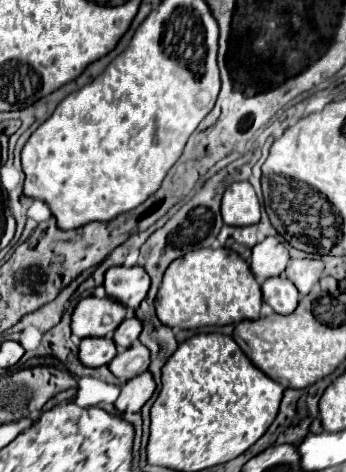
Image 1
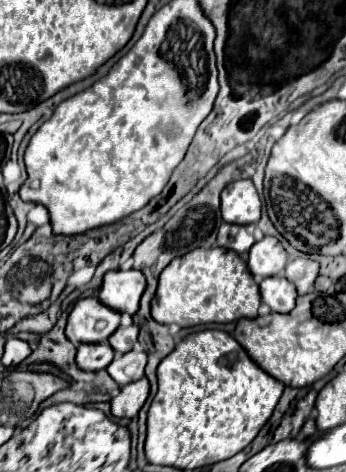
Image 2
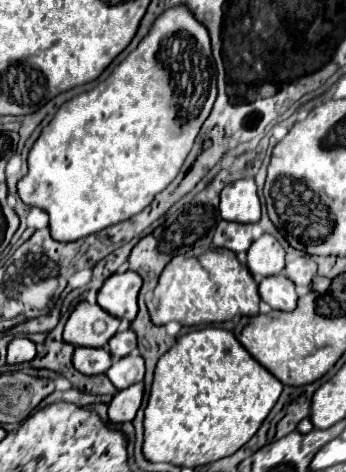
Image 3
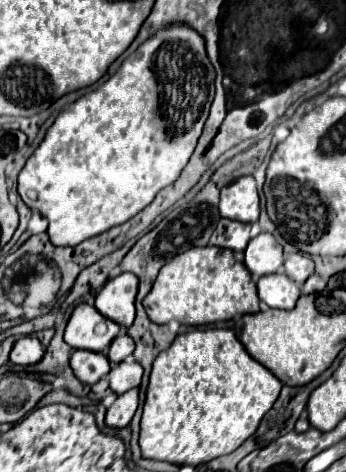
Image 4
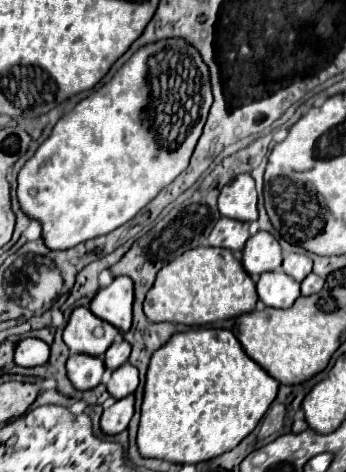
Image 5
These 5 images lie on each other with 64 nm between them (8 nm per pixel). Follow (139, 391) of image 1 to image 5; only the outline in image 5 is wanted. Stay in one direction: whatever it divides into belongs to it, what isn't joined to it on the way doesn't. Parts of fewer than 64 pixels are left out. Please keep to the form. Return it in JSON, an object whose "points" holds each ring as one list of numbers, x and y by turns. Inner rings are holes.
{"points":[[126,396,124,400,116,400,110,408,102,412,100,428,104,434,114,436,128,428,128,422,134,414,134,396]]}

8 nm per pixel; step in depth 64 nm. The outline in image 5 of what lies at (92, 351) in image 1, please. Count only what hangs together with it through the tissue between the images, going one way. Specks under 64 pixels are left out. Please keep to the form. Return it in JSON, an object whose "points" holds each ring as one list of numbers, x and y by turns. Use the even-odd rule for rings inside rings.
{"points":[[72,354,66,362,68,380,76,390,92,390,100,384,104,374,104,360,96,356,76,356]]}

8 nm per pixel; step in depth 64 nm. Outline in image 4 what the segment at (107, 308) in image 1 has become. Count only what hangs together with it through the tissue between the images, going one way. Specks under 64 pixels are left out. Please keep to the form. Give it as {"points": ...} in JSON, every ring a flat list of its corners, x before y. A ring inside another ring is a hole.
{"points":[[80,304,74,308,66,324,64,340,74,350,102,352,118,334,120,326,116,322,104,318,94,306]]}

